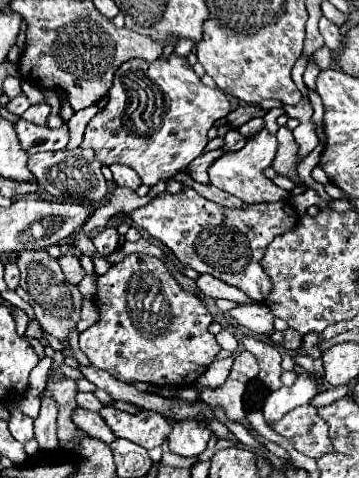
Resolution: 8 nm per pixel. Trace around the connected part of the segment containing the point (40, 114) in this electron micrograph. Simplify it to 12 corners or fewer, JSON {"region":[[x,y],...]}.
{"region":[[29,106],[21,118],[45,126],[51,106]]}

